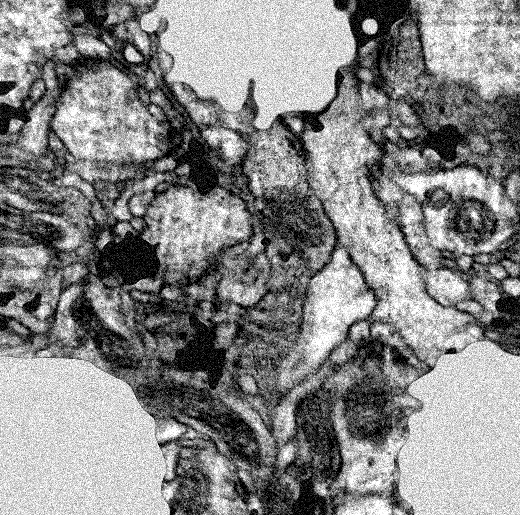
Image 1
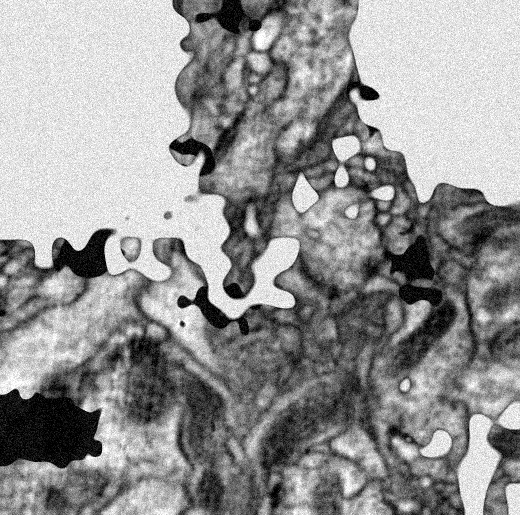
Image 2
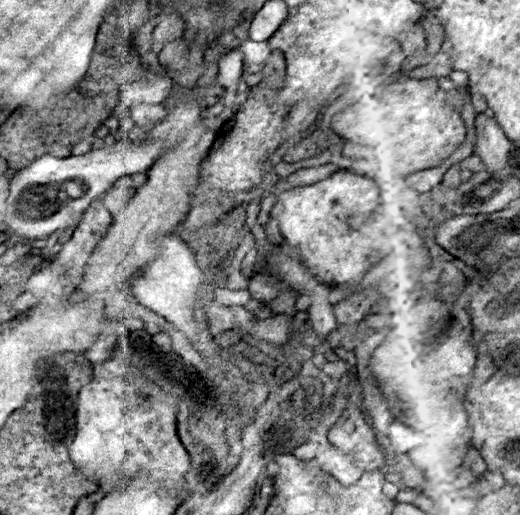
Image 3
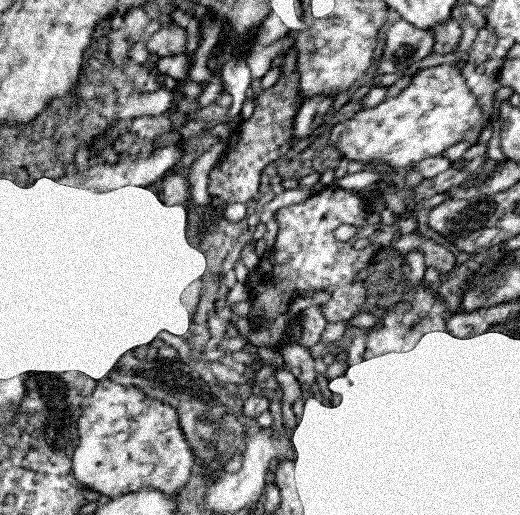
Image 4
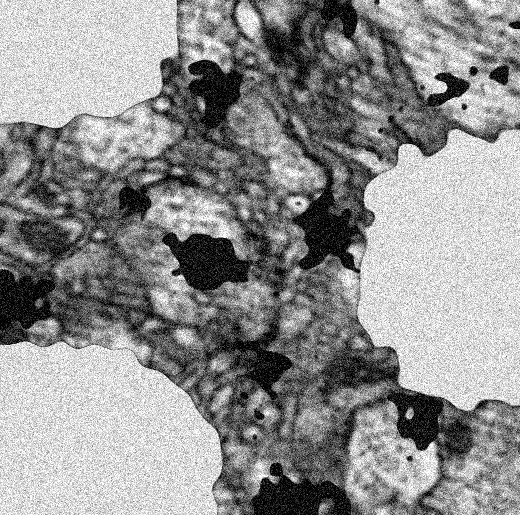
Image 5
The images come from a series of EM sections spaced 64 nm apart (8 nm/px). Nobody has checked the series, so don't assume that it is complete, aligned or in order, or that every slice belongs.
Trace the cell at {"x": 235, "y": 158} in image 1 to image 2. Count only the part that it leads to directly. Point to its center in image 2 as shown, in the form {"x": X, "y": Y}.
{"x": 293, "y": 137}

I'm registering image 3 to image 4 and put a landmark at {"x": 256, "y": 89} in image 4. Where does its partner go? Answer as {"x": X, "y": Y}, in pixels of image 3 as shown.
{"x": 249, "y": 82}

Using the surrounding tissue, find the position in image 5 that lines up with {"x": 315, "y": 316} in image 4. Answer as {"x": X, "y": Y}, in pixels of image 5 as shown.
{"x": 208, "y": 318}

